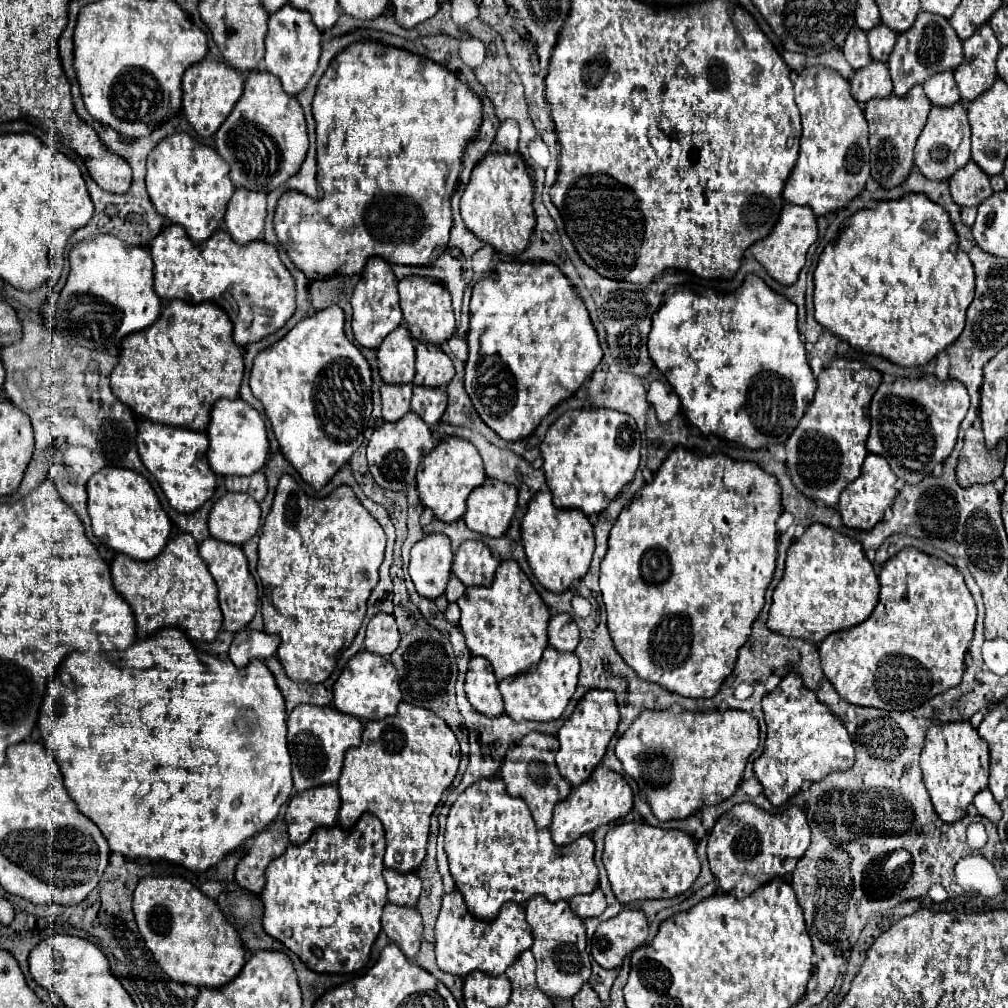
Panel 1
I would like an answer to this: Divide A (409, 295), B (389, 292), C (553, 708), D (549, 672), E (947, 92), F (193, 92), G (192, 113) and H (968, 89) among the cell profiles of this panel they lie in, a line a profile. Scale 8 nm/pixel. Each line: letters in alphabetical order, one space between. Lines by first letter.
A
B
C D
E
F G
H

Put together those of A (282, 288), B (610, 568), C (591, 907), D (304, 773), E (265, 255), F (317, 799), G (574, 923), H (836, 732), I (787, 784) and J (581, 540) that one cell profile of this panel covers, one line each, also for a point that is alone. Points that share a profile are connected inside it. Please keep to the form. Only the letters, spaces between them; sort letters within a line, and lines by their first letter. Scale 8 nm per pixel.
A E
B
C
D
F
G
H I
J

